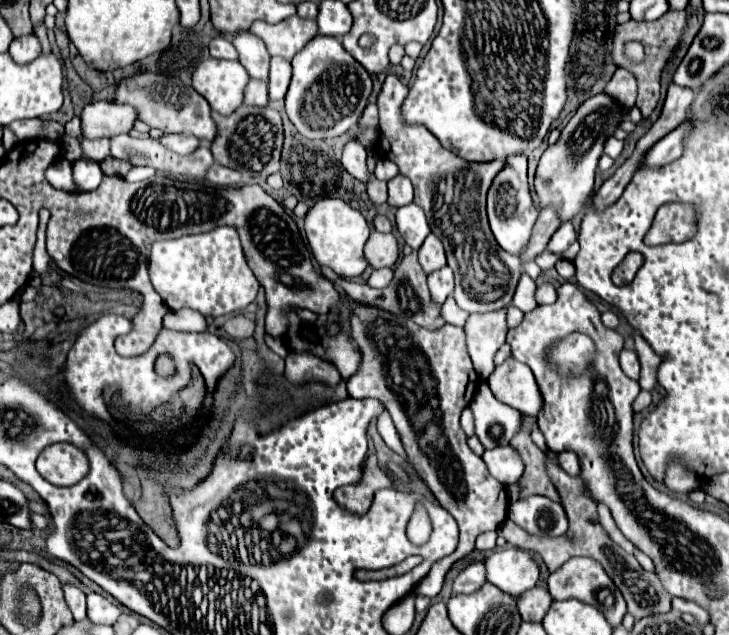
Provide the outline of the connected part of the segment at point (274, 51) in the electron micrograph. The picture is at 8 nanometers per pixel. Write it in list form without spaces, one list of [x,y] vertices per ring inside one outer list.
[[[290,16],[284,22],[268,24],[254,22],[250,30],[264,40],[268,52],[272,56],[280,56],[284,60],[292,60],[314,36],[318,36],[316,20],[304,20],[300,16]]]

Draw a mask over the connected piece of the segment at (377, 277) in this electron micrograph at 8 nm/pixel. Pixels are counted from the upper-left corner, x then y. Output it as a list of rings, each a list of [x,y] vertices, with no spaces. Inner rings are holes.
[[[380,268],[380,270],[374,270],[368,278],[368,284],[372,288],[386,288],[390,282],[392,282],[392,268]]]

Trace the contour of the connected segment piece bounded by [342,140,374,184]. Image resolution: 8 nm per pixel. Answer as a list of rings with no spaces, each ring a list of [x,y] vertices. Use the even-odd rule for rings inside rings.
[[[350,140],[344,148],[344,154],[342,154],[342,166],[360,182],[368,184],[374,176],[370,174],[368,166],[366,166],[366,158],[368,158],[368,152],[362,144]]]

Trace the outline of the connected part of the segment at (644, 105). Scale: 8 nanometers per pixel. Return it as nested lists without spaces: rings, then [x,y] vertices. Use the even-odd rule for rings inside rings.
[[[670,10],[666,12],[664,16],[660,16],[658,20],[652,20],[652,22],[638,22],[638,20],[628,20],[624,24],[618,24],[616,26],[616,32],[614,32],[614,50],[612,50],[612,58],[616,62],[616,66],[620,68],[628,68],[636,78],[638,78],[638,98],[636,98],[636,106],[642,110],[644,118],[648,118],[652,114],[652,110],[656,108],[658,100],[660,100],[660,76],[662,76],[662,70],[666,66],[666,62],[672,58],[674,50],[678,48],[680,40],[682,40],[682,34],[686,30],[686,12],[676,12],[676,10]],[[626,42],[640,42],[644,46],[644,52],[646,52],[646,58],[642,62],[632,62],[630,58],[626,58],[624,54],[624,46]]]

